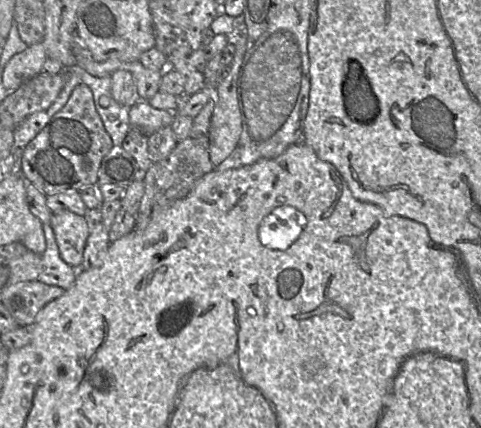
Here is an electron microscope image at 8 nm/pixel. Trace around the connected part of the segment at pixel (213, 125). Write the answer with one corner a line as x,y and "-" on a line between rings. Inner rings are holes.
243,15
234,18
234,29
235,33
233,36
233,42
236,46
236,52
227,75
218,84
214,91
216,104
212,112
209,128
209,156
210,161
214,166
218,166
231,154
238,144
242,132
242,117
239,108
237,84
240,67
250,41

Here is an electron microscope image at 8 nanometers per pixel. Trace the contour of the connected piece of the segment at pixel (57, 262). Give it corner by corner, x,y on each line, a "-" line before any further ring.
42,225
46,248
42,255
42,270
37,281
47,285
59,286
68,290
74,284
78,270
68,265
60,256
55,234
50,225

